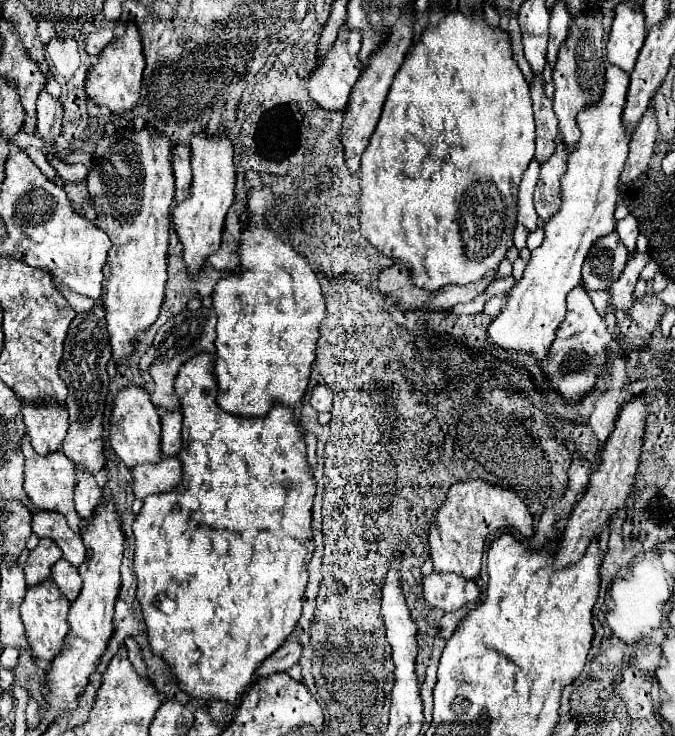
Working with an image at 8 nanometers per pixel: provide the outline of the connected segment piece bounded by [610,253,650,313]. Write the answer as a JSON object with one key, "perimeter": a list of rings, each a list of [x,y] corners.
{"perimeter":[[[644,253],[644,255],[634,255],[632,261],[628,261],[626,269],[622,271],[620,275],[620,281],[616,281],[610,289],[612,293],[612,299],[610,299],[610,305],[616,309],[616,311],[622,311],[626,313],[632,305],[634,305],[634,287],[636,287],[636,281],[638,281],[638,275],[640,271],[650,263],[650,255]]]}

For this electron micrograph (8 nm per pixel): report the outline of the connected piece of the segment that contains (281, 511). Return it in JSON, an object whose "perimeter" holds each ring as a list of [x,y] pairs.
{"perimeter":[[[200,353],[200,357],[186,361],[176,377],[176,393],[180,397],[180,409],[184,415],[184,421],[182,421],[184,447],[178,455],[178,459],[184,465],[184,481],[174,491],[148,495],[148,499],[144,499],[144,507],[140,509],[132,525],[134,539],[136,539],[134,573],[138,579],[136,597],[140,601],[144,623],[148,627],[148,643],[152,647],[152,653],[158,655],[170,667],[178,683],[178,689],[182,689],[182,693],[186,693],[188,697],[196,699],[200,707],[206,707],[208,701],[214,699],[214,701],[224,701],[236,709],[240,705],[240,697],[254,683],[256,671],[262,665],[262,661],[268,659],[292,635],[300,619],[302,595],[308,581],[308,563],[314,551],[312,529],[310,529],[310,521],[312,521],[310,509],[312,509],[316,483],[306,463],[306,445],[304,445],[302,429],[300,425],[294,423],[292,409],[284,405],[274,405],[266,417],[230,415],[216,405],[216,379],[212,371],[214,371],[214,357],[208,353]]]}

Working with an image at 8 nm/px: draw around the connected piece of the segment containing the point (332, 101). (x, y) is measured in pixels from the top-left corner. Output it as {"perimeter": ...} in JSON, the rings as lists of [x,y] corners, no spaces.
{"perimeter":[[[342,25],[340,33],[338,33],[338,39],[334,43],[334,47],[330,49],[330,53],[326,55],[324,63],[318,65],[314,71],[312,71],[312,77],[308,81],[308,91],[310,91],[310,97],[322,107],[322,109],[328,109],[328,111],[344,111],[346,105],[348,105],[348,99],[350,99],[350,91],[354,87],[354,83],[358,81],[360,73],[362,73],[362,63],[358,61],[358,51],[360,51],[360,31],[350,31],[346,25]]]}

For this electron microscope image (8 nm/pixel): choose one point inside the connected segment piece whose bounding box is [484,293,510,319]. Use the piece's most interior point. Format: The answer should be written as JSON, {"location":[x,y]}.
{"location":[495,306]}

